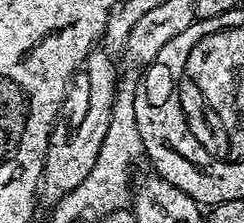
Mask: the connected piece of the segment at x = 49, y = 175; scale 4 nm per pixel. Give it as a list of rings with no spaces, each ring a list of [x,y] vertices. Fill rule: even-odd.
[[[89,53],[86,63],[88,70],[88,107],[84,110],[84,119],[76,126],[69,142],[61,146],[53,145],[48,151],[48,158],[44,162],[44,177],[40,183],[39,197],[48,201],[48,204],[59,202],[60,198],[66,196],[86,176],[90,176],[90,168],[98,160],[98,152],[102,148],[102,140],[106,140],[106,128],[110,128],[110,112],[116,99],[116,87],[118,77],[112,71],[112,62],[104,54]]]

